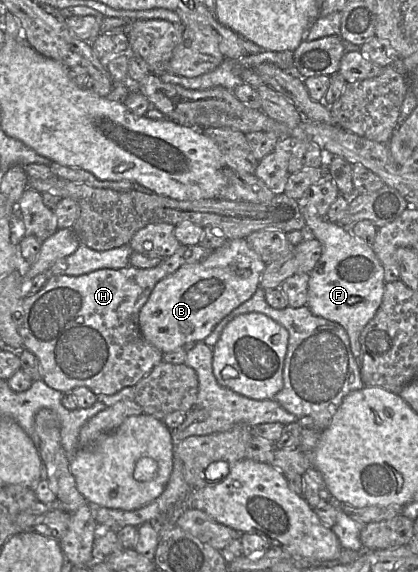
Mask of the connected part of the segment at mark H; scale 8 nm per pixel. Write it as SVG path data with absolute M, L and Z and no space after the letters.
M181 244L173 255L154 268L127 266L122 269L100 269L80 276L50 274L37 293L23 299L22 318L17 321L23 348L37 357L42 380L61 393L70 393L76 387L87 387L96 395L113 395L125 387L134 387L163 361L163 353L141 334L138 322L140 310L160 280L184 265L203 260L212 251L199 244Z

